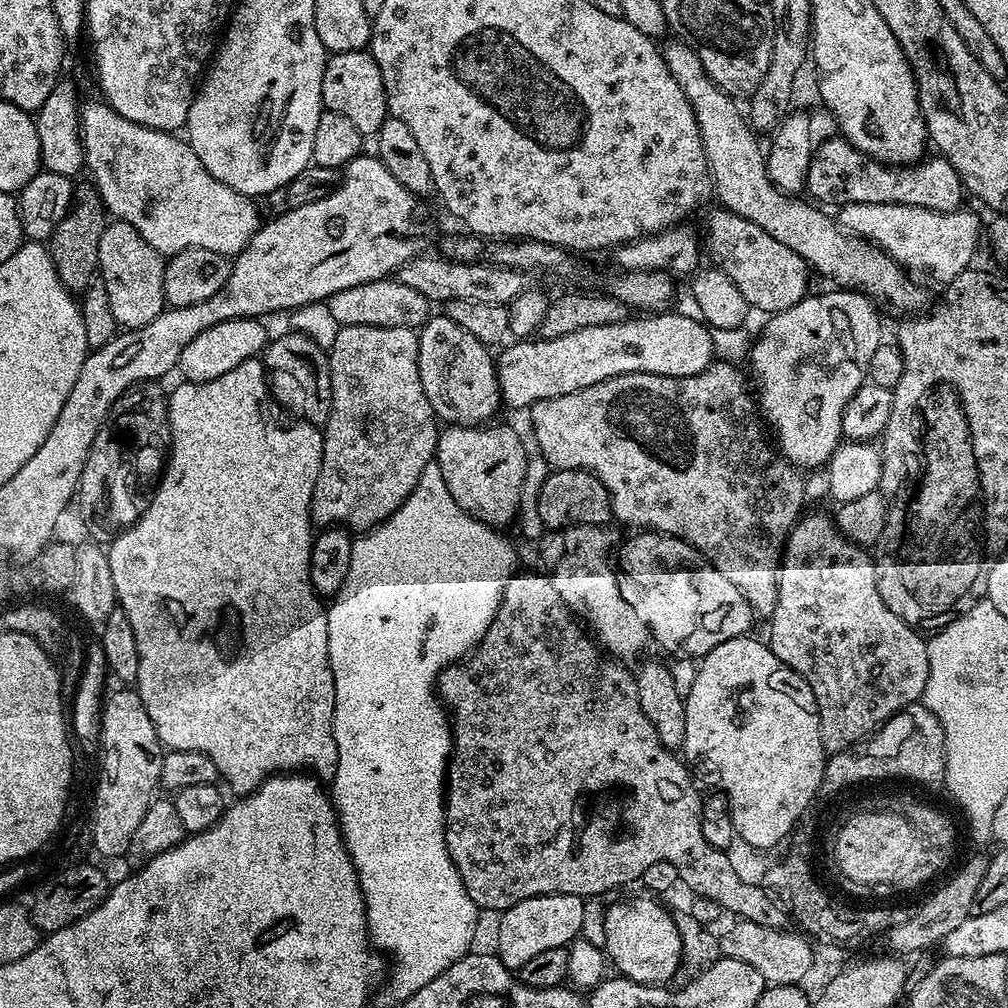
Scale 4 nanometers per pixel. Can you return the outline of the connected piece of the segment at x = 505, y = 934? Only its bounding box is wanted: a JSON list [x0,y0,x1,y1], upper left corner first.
[495,894,585,970]

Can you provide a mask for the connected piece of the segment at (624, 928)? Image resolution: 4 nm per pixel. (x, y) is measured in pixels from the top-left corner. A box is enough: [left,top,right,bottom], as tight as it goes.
[602,895,682,986]

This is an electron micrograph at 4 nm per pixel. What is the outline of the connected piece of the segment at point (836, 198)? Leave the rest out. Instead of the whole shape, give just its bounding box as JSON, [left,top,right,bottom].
[806,138,966,212]

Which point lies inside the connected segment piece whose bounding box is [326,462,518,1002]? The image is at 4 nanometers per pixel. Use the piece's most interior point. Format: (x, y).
(424, 585)

